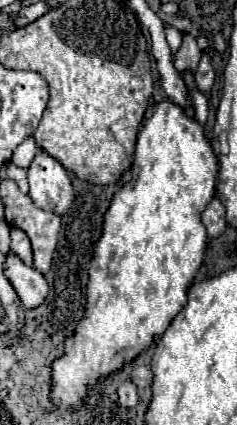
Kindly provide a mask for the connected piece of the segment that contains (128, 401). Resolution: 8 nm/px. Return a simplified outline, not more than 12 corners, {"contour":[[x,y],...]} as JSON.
{"contour":[[130,380],[118,388],[118,400],[124,408],[138,404],[136,384]]}

